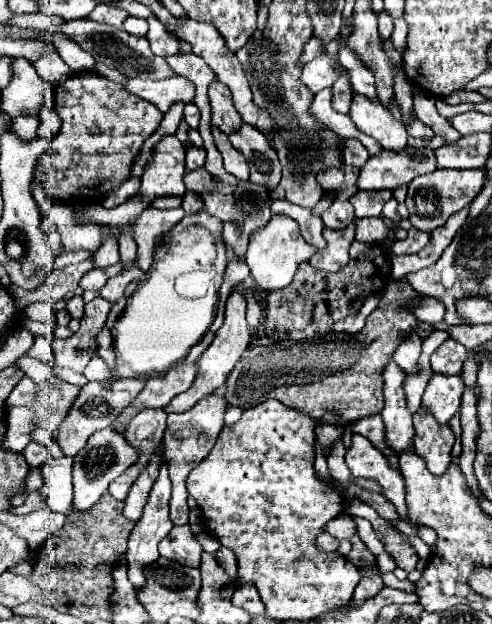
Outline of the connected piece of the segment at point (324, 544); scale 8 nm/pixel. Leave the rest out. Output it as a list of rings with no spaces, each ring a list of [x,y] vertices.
[[[327,533],[319,535],[317,541],[315,541],[315,547],[317,547],[319,551],[323,551],[323,553],[333,553],[333,551],[337,551],[337,545],[339,545],[339,539],[335,539],[335,537],[327,535]]]

